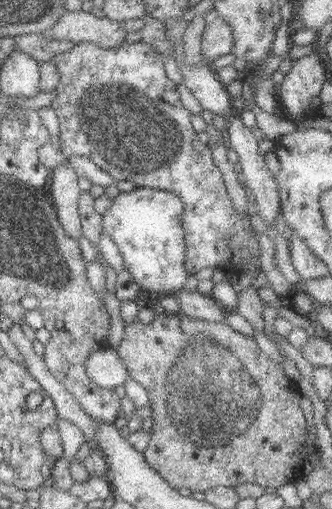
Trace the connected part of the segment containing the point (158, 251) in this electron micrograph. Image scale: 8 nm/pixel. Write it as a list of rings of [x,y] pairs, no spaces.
[[[137,187],[133,191],[120,193],[114,198],[115,203],[110,212],[105,214],[105,231],[120,246],[126,260],[126,270],[134,277],[142,290],[152,293],[173,294],[186,289],[190,282],[189,244],[185,228],[185,200],[176,193],[158,188]]]

